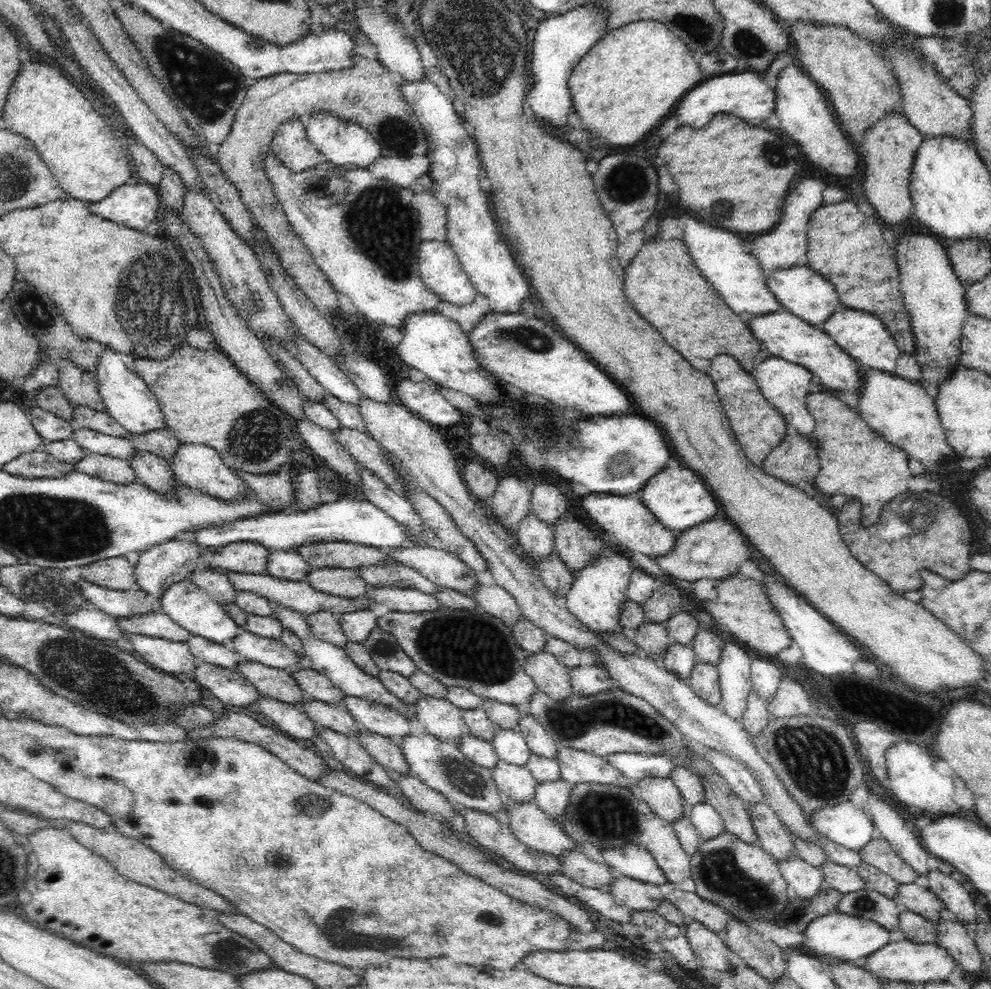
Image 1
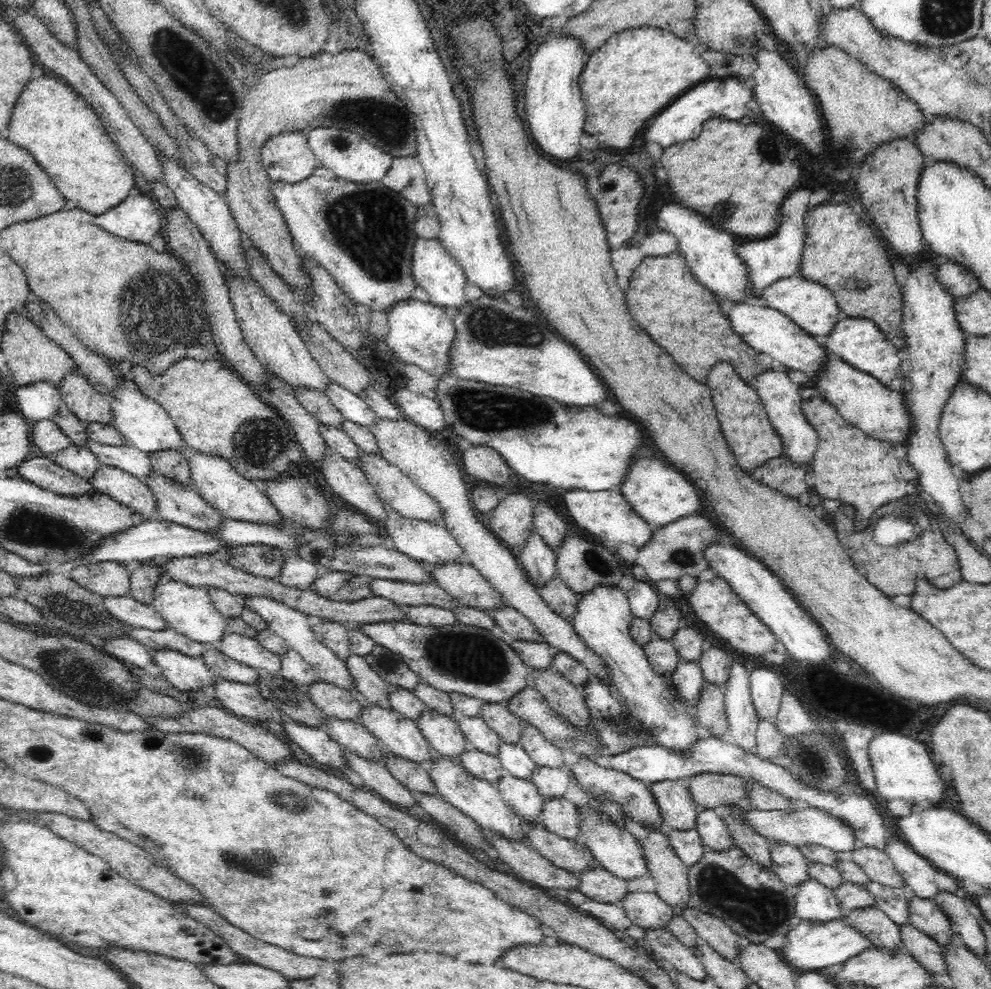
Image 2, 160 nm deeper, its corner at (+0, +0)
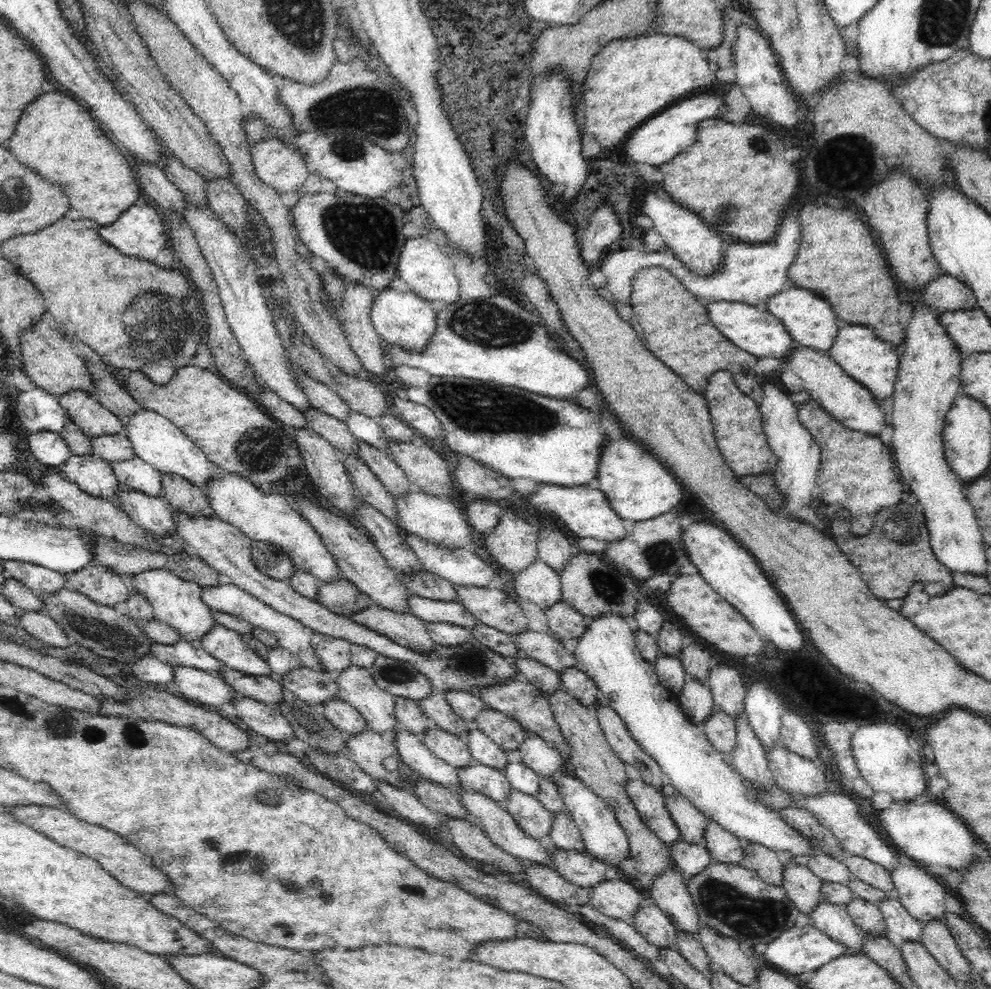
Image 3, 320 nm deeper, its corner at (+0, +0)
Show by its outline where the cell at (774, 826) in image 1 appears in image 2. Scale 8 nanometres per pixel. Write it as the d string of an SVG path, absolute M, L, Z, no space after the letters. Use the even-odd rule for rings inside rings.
M770 841L770 843L772 843L770 846L770 855L772 855L770 868L784 884L796 887L800 882L808 880L808 860L800 848L783 842Z

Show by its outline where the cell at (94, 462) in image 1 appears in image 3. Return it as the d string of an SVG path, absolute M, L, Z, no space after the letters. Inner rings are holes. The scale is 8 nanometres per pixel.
M124 485L119 486L116 495L126 514L147 533L158 536L177 535L174 513L163 496L148 496Z

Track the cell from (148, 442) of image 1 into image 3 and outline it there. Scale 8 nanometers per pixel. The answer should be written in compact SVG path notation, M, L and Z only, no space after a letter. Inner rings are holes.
M162 474L162 496L175 512L185 512L188 516L214 518L214 509L208 503L207 493L202 488L175 474Z

